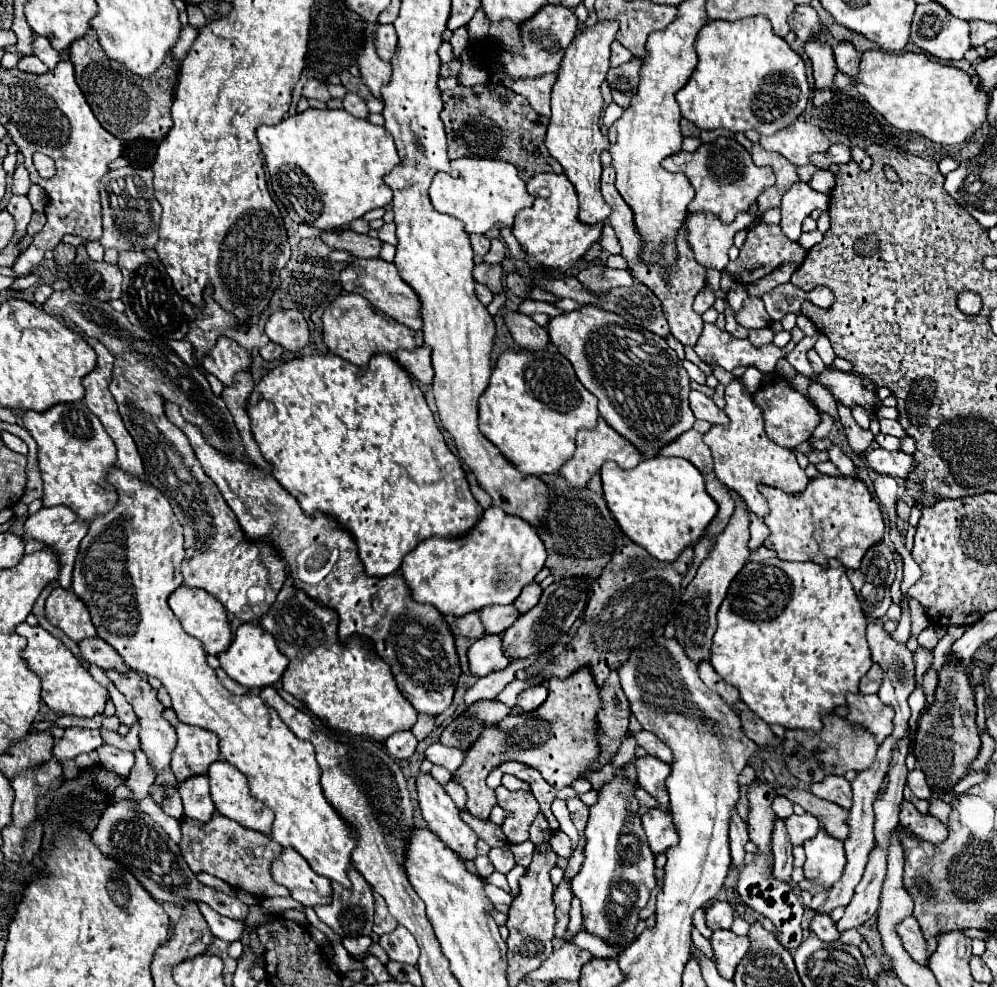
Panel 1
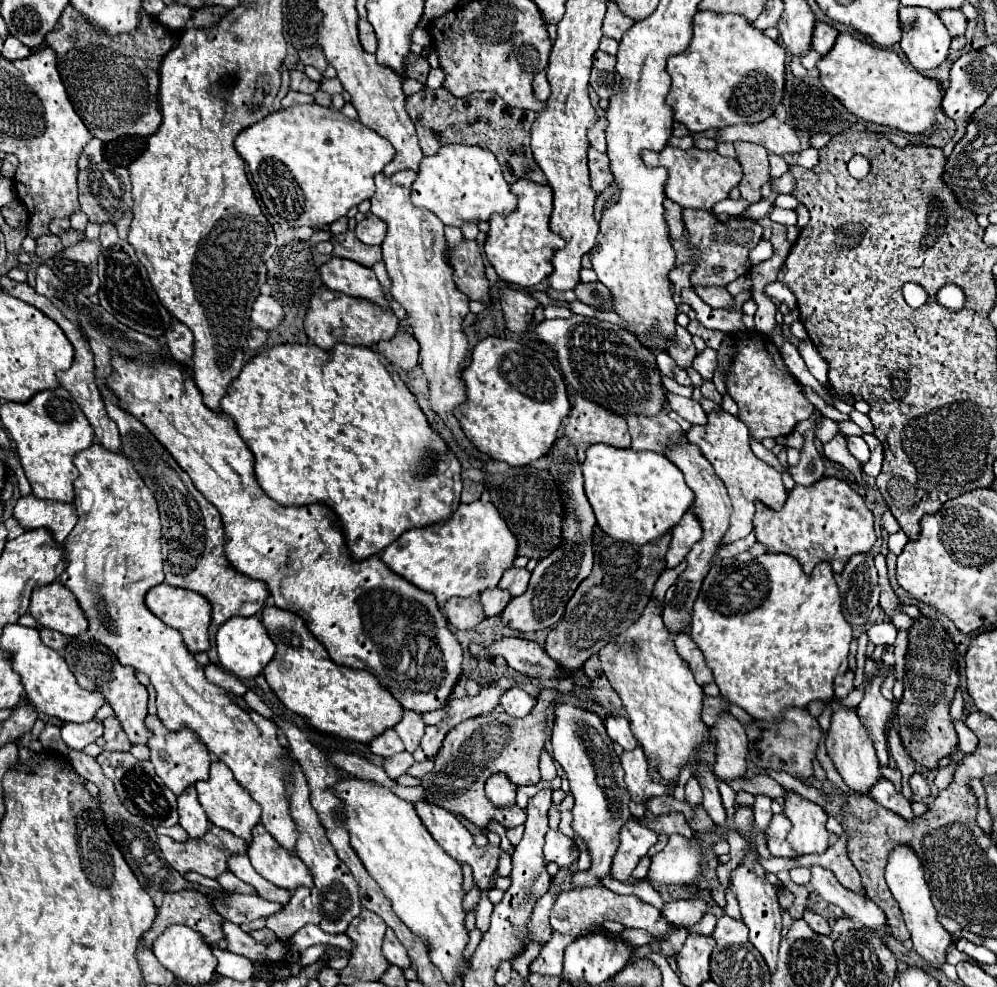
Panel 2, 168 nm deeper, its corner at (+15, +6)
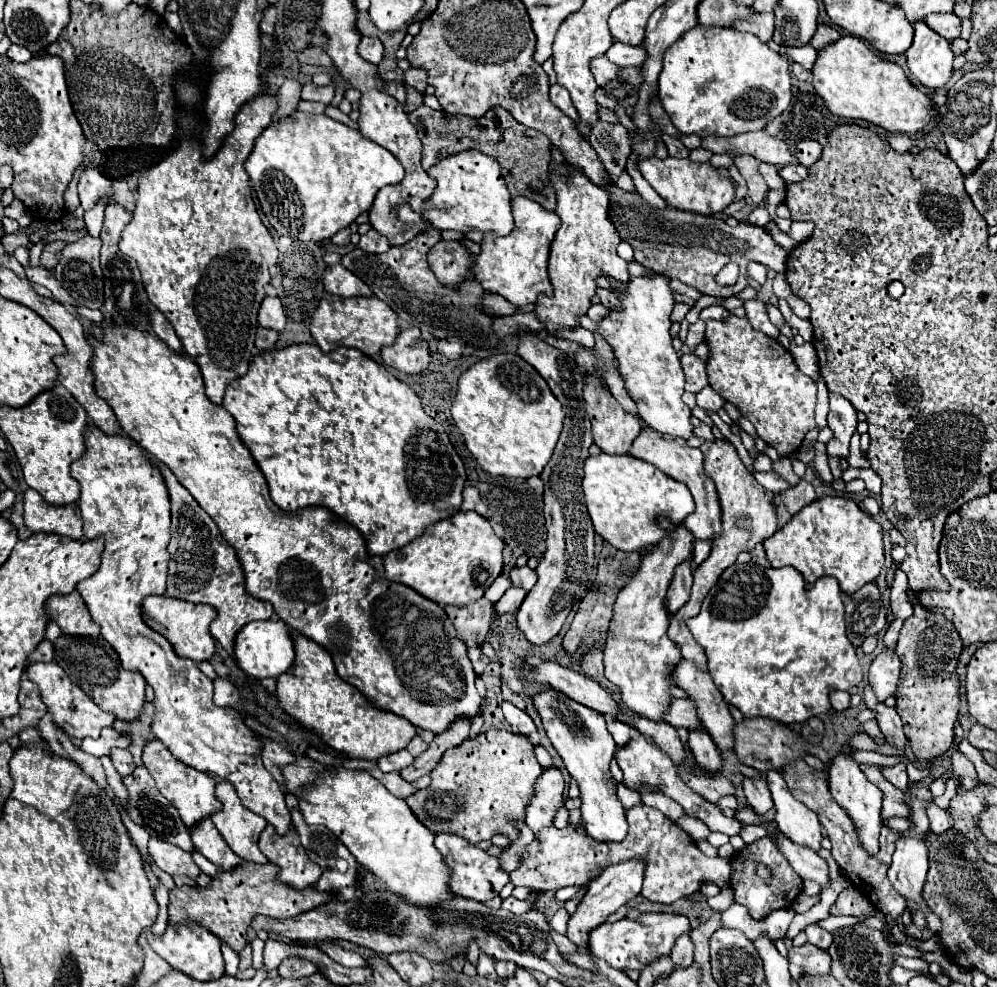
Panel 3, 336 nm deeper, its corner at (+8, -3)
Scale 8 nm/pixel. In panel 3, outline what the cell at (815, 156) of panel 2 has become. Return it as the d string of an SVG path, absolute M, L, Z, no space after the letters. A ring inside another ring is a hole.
M789 164L789 166L783 166L779 170L779 176L785 182L801 182L801 180L807 178L807 168L801 166L801 164Z

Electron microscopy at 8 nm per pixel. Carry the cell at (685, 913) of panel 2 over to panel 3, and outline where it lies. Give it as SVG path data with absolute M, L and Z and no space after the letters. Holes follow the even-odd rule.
M641 914L637 920L623 918L619 922L603 922L589 932L589 950L593 956L607 960L617 970L643 970L661 956L669 956L677 936L691 932L689 920L681 914Z

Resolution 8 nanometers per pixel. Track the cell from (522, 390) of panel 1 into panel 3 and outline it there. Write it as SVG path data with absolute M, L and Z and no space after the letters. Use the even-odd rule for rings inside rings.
M497 354L463 372L451 416L477 464L493 476L509 478L531 478L543 472L565 418L547 382L517 354Z

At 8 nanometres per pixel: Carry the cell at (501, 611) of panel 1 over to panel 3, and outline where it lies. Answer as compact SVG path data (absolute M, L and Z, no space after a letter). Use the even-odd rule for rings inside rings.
M511 586L511 588L503 594L503 598L495 604L497 614L517 612L519 606L521 606L521 602L523 602L523 598L525 598L525 594L527 594L527 592L525 592L523 588L515 588L515 586Z

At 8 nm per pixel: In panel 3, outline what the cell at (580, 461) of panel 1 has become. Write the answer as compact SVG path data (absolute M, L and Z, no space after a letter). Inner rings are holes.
M583 374L585 378L585 388L583 388L583 398L585 398L585 410L591 418L593 424L593 438L595 444L607 452L607 454L627 454L631 442L637 438L637 434L641 432L641 422L635 414L625 412L621 408L621 404L611 396L611 392L607 390L605 382L597 376L597 374Z

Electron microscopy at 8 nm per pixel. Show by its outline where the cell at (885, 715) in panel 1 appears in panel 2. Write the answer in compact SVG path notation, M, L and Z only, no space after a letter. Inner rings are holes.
M832 699L832 709L834 709L834 713L832 713L830 729L826 733L828 755L834 761L838 773L842 775L842 779L846 781L846 785L852 791L856 791L856 793L868 793L872 789L872 785L878 781L878 777L880 777L880 761L876 757L874 741L870 739L868 729L862 725L856 709L840 705L838 699Z

